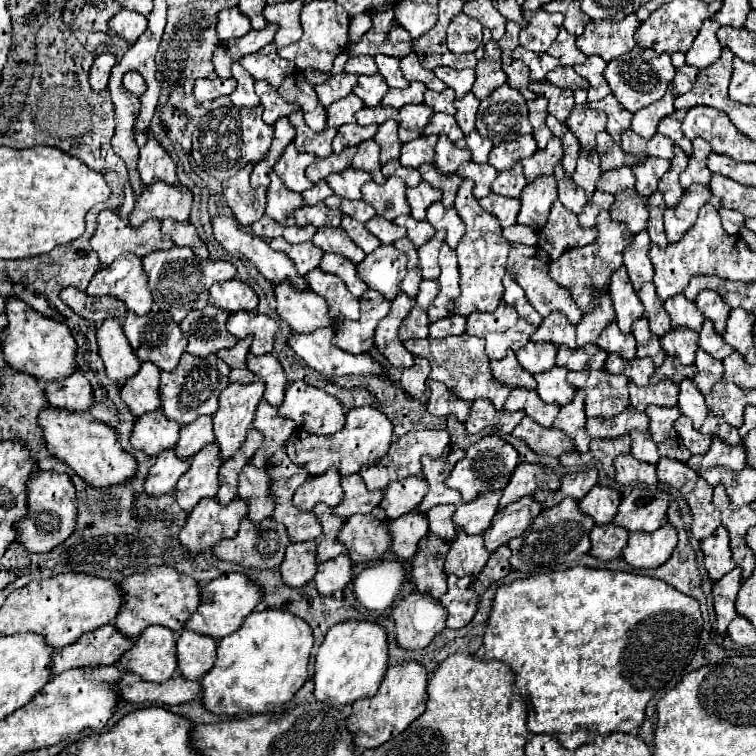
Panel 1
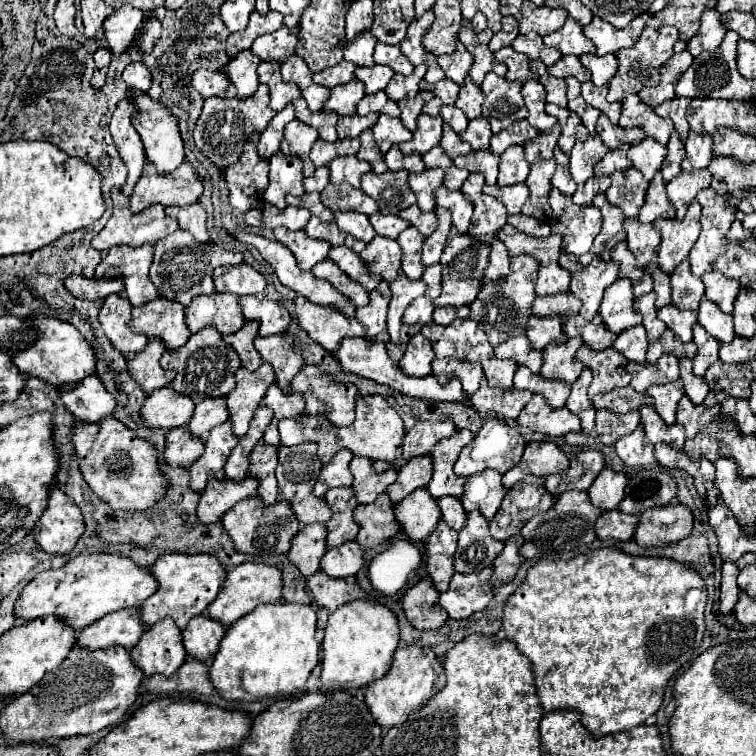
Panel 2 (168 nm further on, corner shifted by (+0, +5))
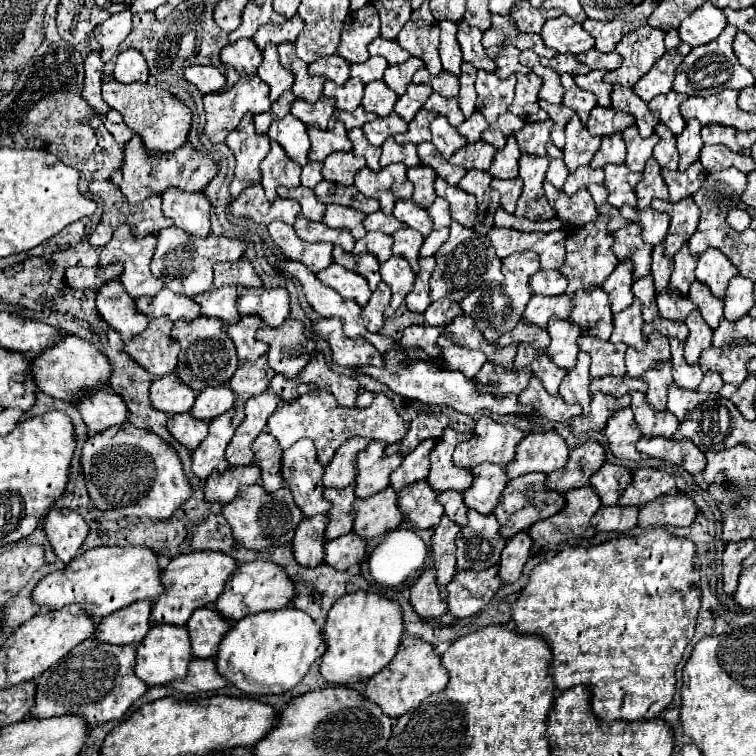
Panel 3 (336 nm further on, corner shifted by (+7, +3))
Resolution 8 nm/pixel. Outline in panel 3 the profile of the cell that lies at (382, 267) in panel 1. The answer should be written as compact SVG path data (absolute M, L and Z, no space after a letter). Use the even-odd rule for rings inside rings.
M367 232L361 240L357 240L353 252L355 254L369 252L369 254L377 256L377 260L383 264L393 254L391 252L391 246L393 246L393 238L389 234L383 234L383 232Z

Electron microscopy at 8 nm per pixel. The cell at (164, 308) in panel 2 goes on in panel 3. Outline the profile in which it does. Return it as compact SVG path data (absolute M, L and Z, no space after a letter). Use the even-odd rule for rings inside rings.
M163 288L155 296L137 298L135 304L141 314L153 316L153 318L169 316L173 324L177 320L185 320L185 324L189 324L189 320L195 320L199 316L199 306L189 296L175 294L169 288Z

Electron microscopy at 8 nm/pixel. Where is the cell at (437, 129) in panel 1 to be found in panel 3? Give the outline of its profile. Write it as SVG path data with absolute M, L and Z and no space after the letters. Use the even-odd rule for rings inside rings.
M431 94L423 108L433 110L433 112L445 116L445 118L449 120L449 124L453 124L453 126L459 126L459 124L463 124L463 120L465 120L463 112L457 108L457 98L443 98L443 96Z

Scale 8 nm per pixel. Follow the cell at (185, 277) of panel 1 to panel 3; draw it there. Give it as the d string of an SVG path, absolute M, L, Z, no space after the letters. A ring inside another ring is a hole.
M171 226L171 228L161 230L157 234L157 248L155 248L155 254L151 260L151 272L159 280L163 280L163 284L169 290L193 298L205 290L211 290L211 286L213 286L213 282L211 282L213 264L217 260L235 262L243 256L243 252L245 252L245 242L229 240L229 238L213 236L213 234L209 234L207 238L195 238L187 232L183 232L181 228Z

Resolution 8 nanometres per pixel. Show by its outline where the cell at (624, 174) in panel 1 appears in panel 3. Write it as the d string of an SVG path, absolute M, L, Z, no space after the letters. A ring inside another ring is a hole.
M619 134L605 136L601 148L589 162L591 168L605 168L605 164L623 164L625 162L625 142Z

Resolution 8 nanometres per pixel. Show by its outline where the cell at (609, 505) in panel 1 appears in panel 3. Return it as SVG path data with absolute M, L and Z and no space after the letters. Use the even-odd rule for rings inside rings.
M605 462L597 474L591 478L591 486L601 498L603 506L613 506L617 504L621 492L627 488L631 482L631 472L625 466L615 466Z

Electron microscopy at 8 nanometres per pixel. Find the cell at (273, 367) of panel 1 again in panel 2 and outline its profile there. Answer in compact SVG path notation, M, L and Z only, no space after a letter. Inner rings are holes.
M290 332L274 334L274 336L258 336L254 340L256 350L260 352L262 360L272 364L276 372L276 382L282 390L290 390L292 378L304 366L304 354L298 346L298 338Z

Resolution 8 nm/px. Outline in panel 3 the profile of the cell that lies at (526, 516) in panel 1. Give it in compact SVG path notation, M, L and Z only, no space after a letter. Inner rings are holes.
M525 474L525 476L519 476L519 478L513 478L509 480L509 484L505 486L503 490L503 496L501 496L501 502L499 506L493 510L493 516L497 518L497 522L501 524L499 532L503 538L511 538L515 536L517 532L525 532L531 528L533 522L537 520L543 520L543 518L549 518L553 514L557 514L563 506L565 506L565 500L561 494L557 492L549 492L545 486L545 474Z

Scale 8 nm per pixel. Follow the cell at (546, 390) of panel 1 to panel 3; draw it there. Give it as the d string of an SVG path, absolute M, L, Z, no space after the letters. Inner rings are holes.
M551 320L547 328L551 336L551 346L547 348L547 356L561 366L563 370L573 370L573 364L577 362L579 346L577 338L581 336L577 324L571 324L567 320Z

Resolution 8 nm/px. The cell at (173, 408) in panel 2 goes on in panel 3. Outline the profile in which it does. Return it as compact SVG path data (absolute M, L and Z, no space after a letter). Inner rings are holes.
M167 374L151 384L151 404L169 416L185 414L195 404L195 392L185 388L177 374Z

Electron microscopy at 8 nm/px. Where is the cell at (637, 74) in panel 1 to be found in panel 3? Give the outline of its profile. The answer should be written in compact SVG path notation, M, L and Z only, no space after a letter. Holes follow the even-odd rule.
M641 26L629 32L615 48L615 52L621 54L623 64L617 70L607 72L605 82L633 88L633 84L641 76L645 76L653 68L653 64L665 54L663 38L665 32L651 26Z

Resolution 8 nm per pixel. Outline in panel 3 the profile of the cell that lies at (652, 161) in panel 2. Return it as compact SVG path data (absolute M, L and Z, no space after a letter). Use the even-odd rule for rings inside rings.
M631 126L631 128L627 128L623 132L623 140L627 144L627 160L625 160L627 168L633 170L633 172L643 172L645 162L651 158L653 148L655 148L659 136L653 134L649 138L641 138L639 132L637 132L637 128Z

